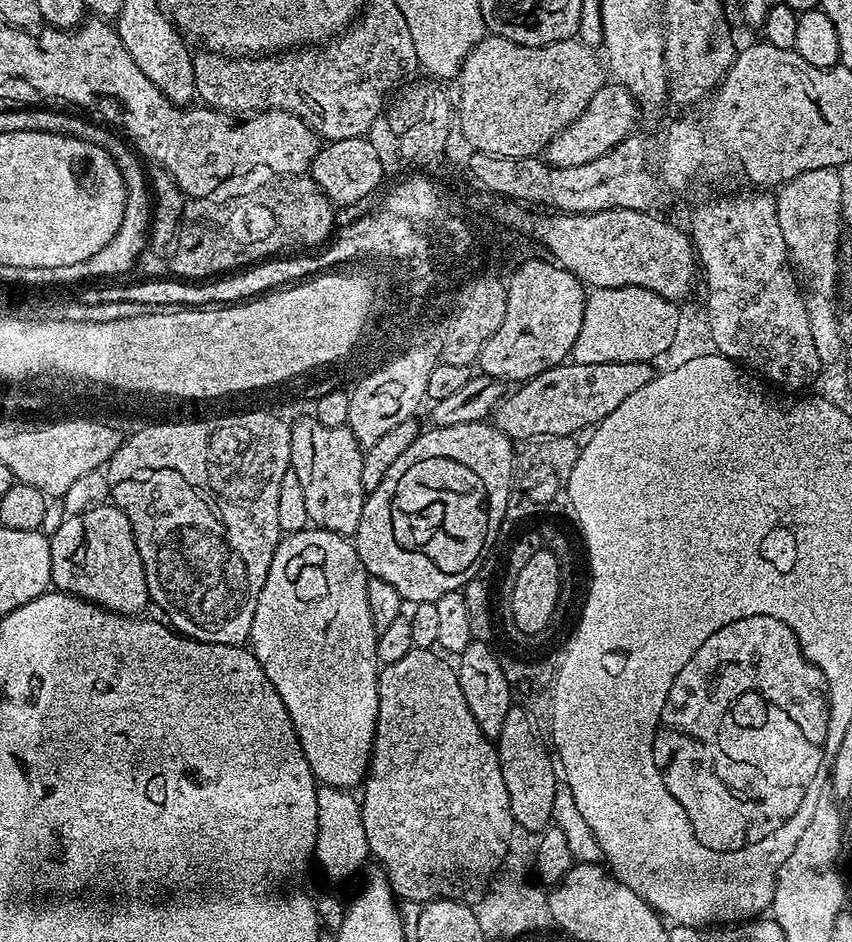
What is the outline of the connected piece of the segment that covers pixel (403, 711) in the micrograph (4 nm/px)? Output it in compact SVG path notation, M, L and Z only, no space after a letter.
M412 648L410 654L406 654L406 658L398 658L398 662L383 665L376 678L378 682L378 720L376 733L372 739L372 755L368 762L367 773L362 781L364 796L359 797L360 813L362 814L362 826L366 826L369 853L380 862L379 867L391 881L392 891L401 901L427 902L438 899L467 901L468 896L475 897L488 887L492 877L500 871L500 866L508 853L508 843L514 835L510 794L506 794L506 782L502 782L502 770L498 762L495 743L484 737L482 730L478 730L478 722L474 714L470 714L470 706L466 706L466 697L462 695L460 677L457 676L455 667L451 663L448 665L443 658L445 659L439 651L431 648Z

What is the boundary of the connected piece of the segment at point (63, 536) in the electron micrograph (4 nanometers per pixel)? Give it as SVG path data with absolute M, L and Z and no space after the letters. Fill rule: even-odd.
M111 502L68 516L50 536L50 570L55 591L69 592L99 608L140 616L150 597L130 518Z

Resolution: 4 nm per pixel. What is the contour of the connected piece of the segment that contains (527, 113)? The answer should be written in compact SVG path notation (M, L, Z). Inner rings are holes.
M485 35L460 63L458 77L458 113L460 132L468 139L469 149L496 156L535 157L547 149L549 142L570 122L586 110L594 94L606 82L606 68L587 44L573 38L539 48L522 46L501 36Z

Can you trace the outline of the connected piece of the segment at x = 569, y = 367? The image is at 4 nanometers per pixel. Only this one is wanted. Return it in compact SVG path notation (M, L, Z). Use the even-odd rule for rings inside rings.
M646 361L602 362L601 365L565 362L513 387L516 389L513 392L511 389L496 405L494 423L513 442L535 436L576 436L583 428L588 430L603 422L606 414L614 414L653 375L653 365Z

